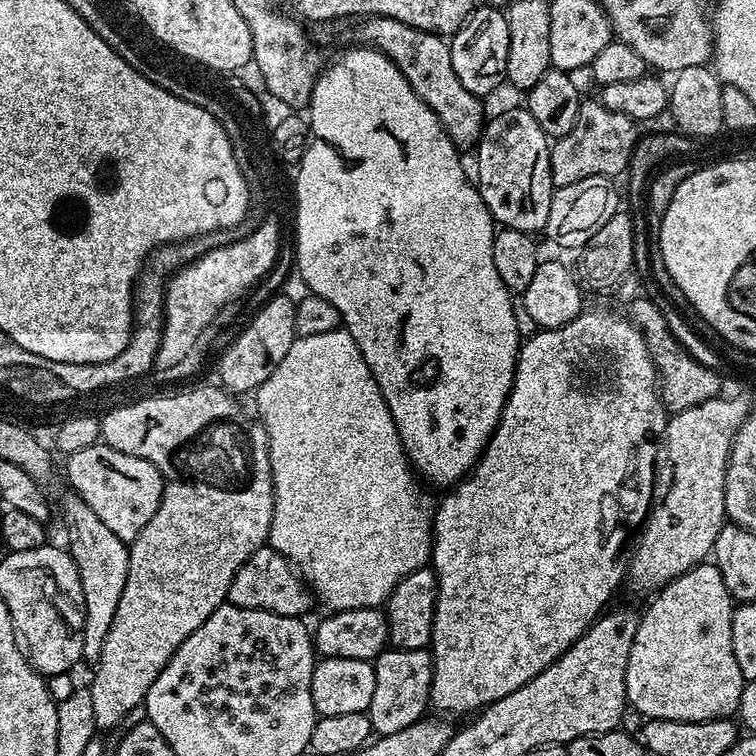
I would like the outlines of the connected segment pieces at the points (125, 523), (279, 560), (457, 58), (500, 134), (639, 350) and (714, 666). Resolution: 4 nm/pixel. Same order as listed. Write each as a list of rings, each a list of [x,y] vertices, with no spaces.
[[[103,442],[78,450],[67,457],[66,463],[71,491],[80,496],[94,514],[98,514],[98,519],[111,532],[125,542],[142,534],[142,526],[154,518],[154,510],[158,510],[158,502],[162,502],[166,477],[161,469],[155,468],[148,460],[134,458],[134,454],[122,454],[122,450],[114,450]]]
[[[265,546],[254,550],[254,554],[240,567],[238,574],[234,574],[227,603],[246,610],[270,610],[274,614],[304,618],[314,605],[314,596],[294,565],[271,546]]]
[[[484,4],[473,7],[472,13],[468,16],[468,21],[461,26],[456,35],[450,40],[452,49],[450,50],[450,58],[454,58],[454,74],[458,74],[458,82],[462,82],[462,86],[466,86],[466,90],[470,90],[474,95],[487,98],[492,91],[506,80],[506,58],[510,55],[510,26],[508,25],[508,17],[503,11],[500,12],[490,5]]]
[[[527,107],[508,108],[483,125],[476,152],[474,183],[486,202],[488,215],[500,228],[513,228],[529,234],[544,232],[550,218],[552,182],[552,149],[550,138],[538,126]]]
[[[581,311],[578,318],[566,322],[561,328],[533,331],[533,336],[521,343],[512,389],[494,434],[488,439],[479,462],[449,491],[452,493],[441,502],[440,509],[435,509],[430,561],[436,574],[436,609],[430,645],[434,666],[430,704],[440,712],[475,713],[529,684],[596,621],[609,607],[608,599],[615,594],[616,587],[625,583],[626,564],[623,559],[620,561],[620,551],[628,535],[632,531],[635,533],[648,518],[652,506],[652,481],[656,479],[656,450],[668,424],[669,413],[660,400],[656,367],[644,335],[623,315],[588,311]]]
[[[715,563],[695,564],[649,600],[626,666],[629,705],[649,720],[701,724],[731,717],[740,707],[746,681],[738,670],[738,658],[734,658],[734,601]]]

